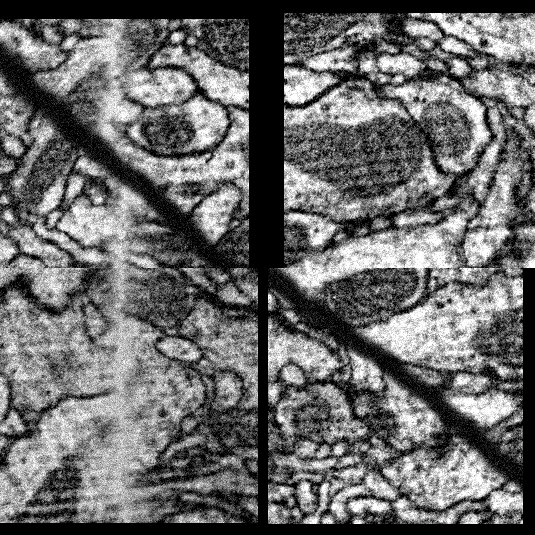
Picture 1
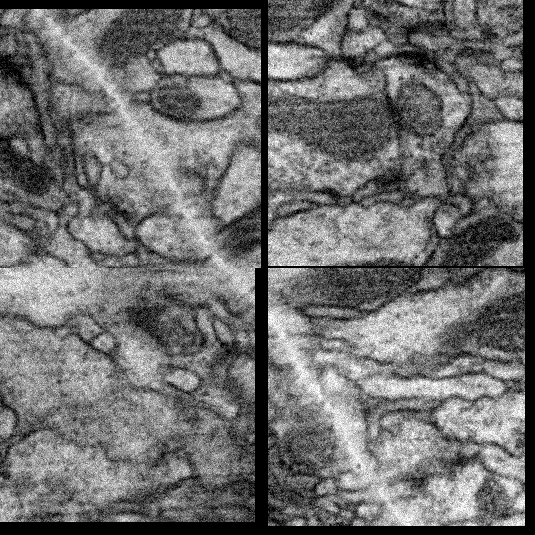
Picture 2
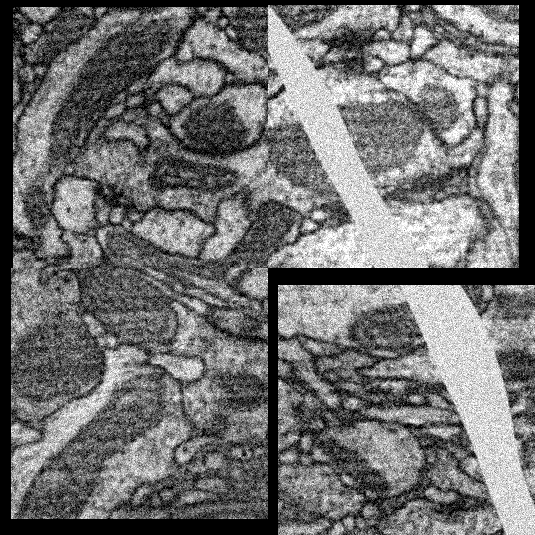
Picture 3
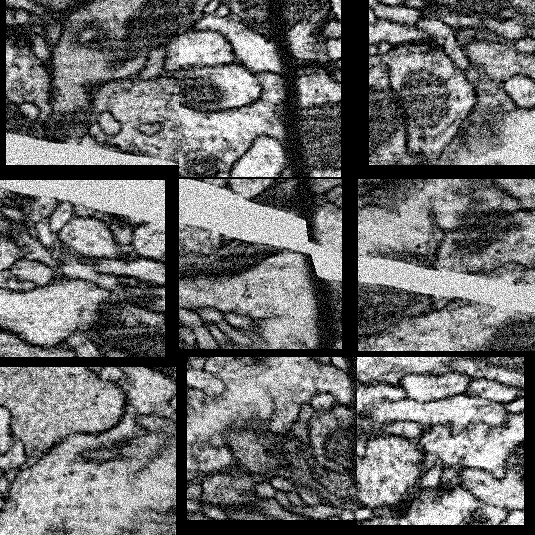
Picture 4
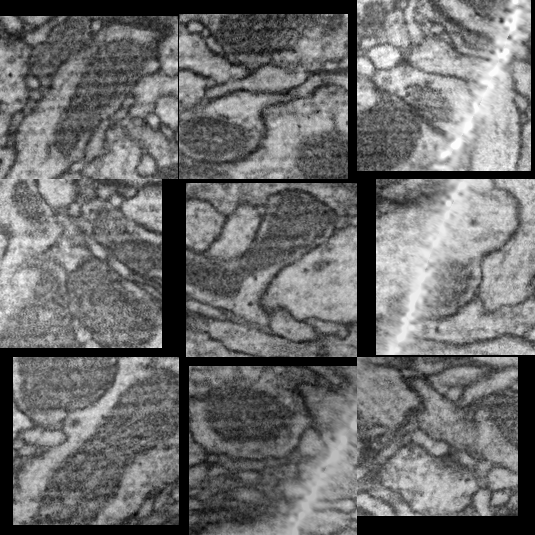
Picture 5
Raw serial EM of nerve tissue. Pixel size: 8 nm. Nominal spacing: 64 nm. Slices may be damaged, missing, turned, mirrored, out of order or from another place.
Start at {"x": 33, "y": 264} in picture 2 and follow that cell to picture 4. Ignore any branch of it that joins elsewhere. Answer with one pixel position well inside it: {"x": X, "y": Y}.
{"x": 33, "y": 270}

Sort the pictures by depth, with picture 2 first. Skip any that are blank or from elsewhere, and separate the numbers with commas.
2, 4, 1, 3, 5

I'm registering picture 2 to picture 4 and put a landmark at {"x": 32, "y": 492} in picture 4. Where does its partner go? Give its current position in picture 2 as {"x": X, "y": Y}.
{"x": 24, "y": 464}

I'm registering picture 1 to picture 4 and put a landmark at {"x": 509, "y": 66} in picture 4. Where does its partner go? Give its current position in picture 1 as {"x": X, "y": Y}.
{"x": 526, "y": 101}

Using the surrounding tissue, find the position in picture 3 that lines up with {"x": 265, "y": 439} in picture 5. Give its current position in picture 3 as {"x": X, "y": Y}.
{"x": 252, "y": 417}

